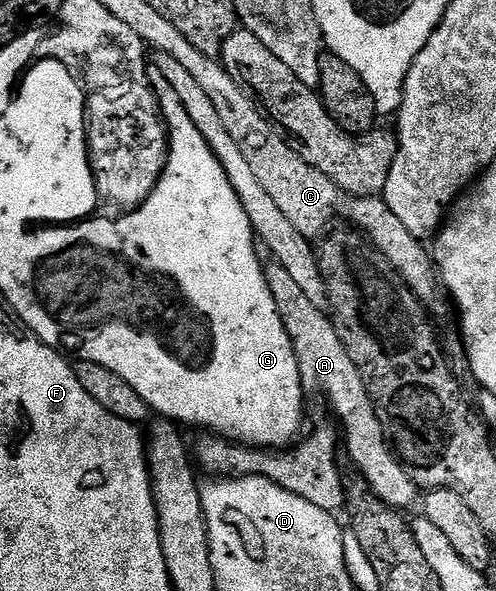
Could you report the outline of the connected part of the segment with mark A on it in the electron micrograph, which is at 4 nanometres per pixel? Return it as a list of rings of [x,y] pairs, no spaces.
[[[271,264],[266,267],[266,272],[273,300],[277,300],[279,315],[295,349],[304,387],[308,391],[323,390],[332,412],[343,425],[343,434],[347,437],[347,454],[351,457],[352,464],[363,473],[360,474],[362,481],[367,483],[371,493],[386,506],[394,506],[400,512],[406,511],[406,506],[415,502],[415,481],[408,476],[402,461],[387,442],[383,426],[377,420],[377,412],[365,388],[365,380],[361,380],[357,364],[349,360],[349,352],[345,352],[345,344],[341,344],[337,336],[334,321],[305,297],[305,292],[301,292],[301,288],[291,279],[289,272],[285,272],[285,268]]]

